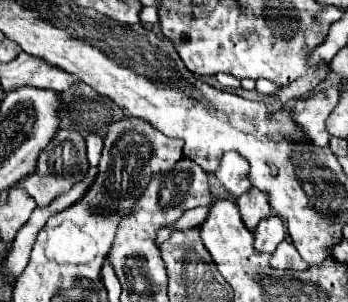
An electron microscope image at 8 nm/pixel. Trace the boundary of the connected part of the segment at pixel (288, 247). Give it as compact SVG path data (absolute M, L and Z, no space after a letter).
M284 239L276 253L272 255L270 259L270 265L274 269L296 269L296 271L302 271L302 269L308 269L308 263L302 261L302 257L298 255L298 251L292 247L292 243L288 239Z

